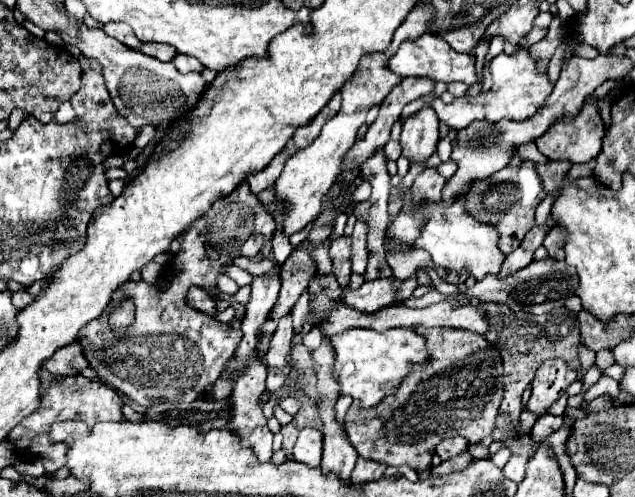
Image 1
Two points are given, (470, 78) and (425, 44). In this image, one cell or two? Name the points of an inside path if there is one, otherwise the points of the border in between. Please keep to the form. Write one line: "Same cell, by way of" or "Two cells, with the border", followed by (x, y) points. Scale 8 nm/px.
Same cell, by way of (453, 75), (444, 72)

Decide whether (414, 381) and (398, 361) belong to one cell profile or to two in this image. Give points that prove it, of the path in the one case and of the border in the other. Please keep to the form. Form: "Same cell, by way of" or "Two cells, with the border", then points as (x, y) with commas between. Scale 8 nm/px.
Two cells, with the border (390, 395), (395, 394), (395, 390), (399, 388), (403, 378), (409, 373), (411, 366), (416, 363), (427, 362), (428, 354)

